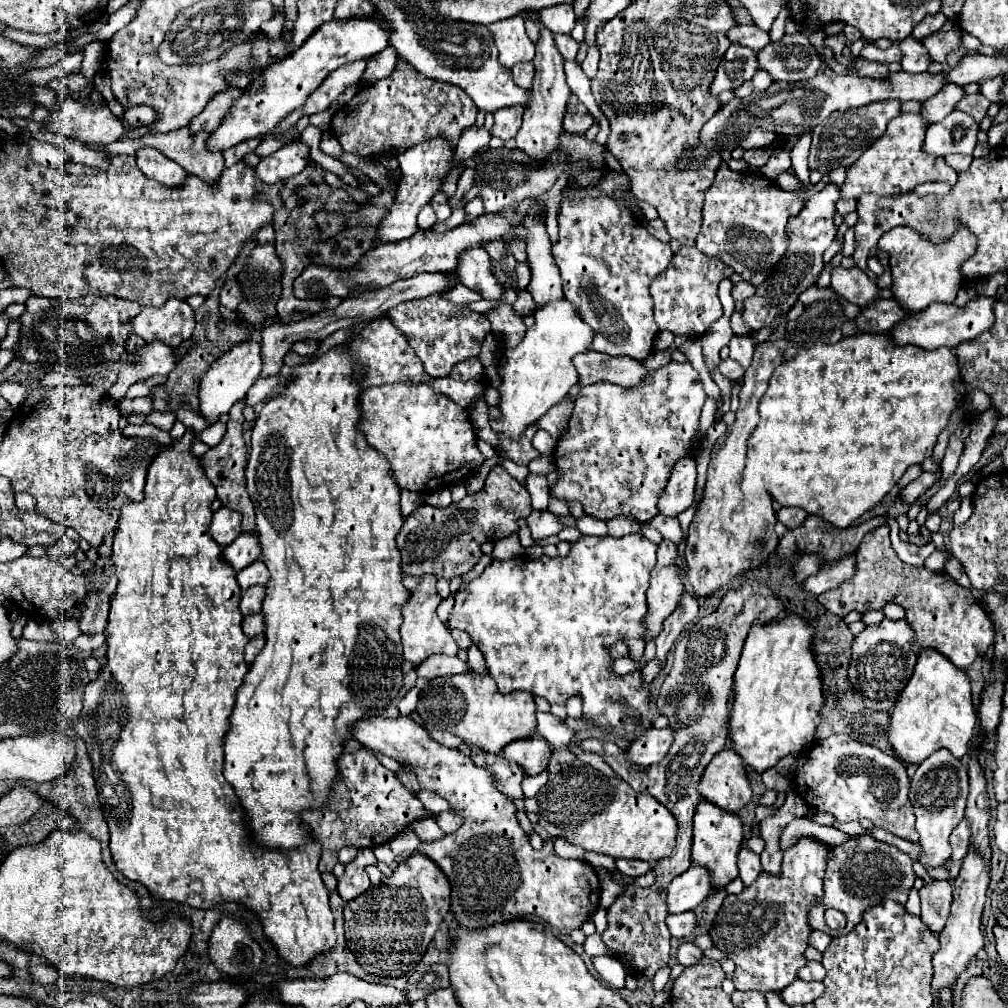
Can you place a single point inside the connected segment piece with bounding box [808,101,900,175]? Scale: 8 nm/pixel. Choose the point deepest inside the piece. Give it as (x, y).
(838, 141)

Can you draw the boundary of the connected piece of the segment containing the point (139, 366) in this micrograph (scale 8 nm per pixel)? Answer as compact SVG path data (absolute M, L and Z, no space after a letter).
M154 341L144 345L142 349L136 351L136 359L132 359L132 367L124 367L118 373L116 383L110 389L110 395L120 401L126 397L126 391L138 383L138 381L148 381L154 375L168 375L172 369L176 369L176 359L174 359L174 349Z

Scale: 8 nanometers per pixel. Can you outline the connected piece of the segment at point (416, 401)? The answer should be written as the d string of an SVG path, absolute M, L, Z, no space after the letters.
M382 385L364 389L360 411L360 429L368 445L386 457L402 489L426 493L440 485L452 485L484 461L484 455L476 447L476 433L468 411L436 393L430 385Z

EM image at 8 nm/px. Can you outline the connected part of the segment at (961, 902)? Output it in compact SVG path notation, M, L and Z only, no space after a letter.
M970 849L960 875L954 881L954 901L952 901L952 911L946 921L944 931L940 933L940 949L934 955L934 979L932 979L932 995L936 999L936 993L940 987L952 987L956 985L956 979L960 973L966 969L966 965L976 957L980 947L984 945L984 937L980 933L980 919L982 919L982 907L986 899L986 889L990 883L990 873L982 857Z

